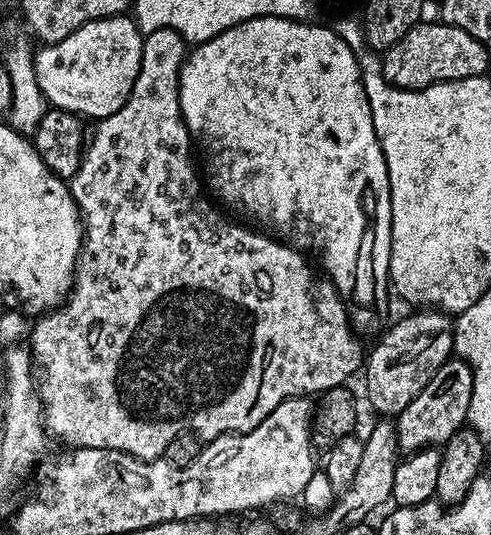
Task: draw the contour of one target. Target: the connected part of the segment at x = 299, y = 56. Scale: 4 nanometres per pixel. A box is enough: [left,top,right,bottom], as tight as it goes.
[181,17,391,339]

